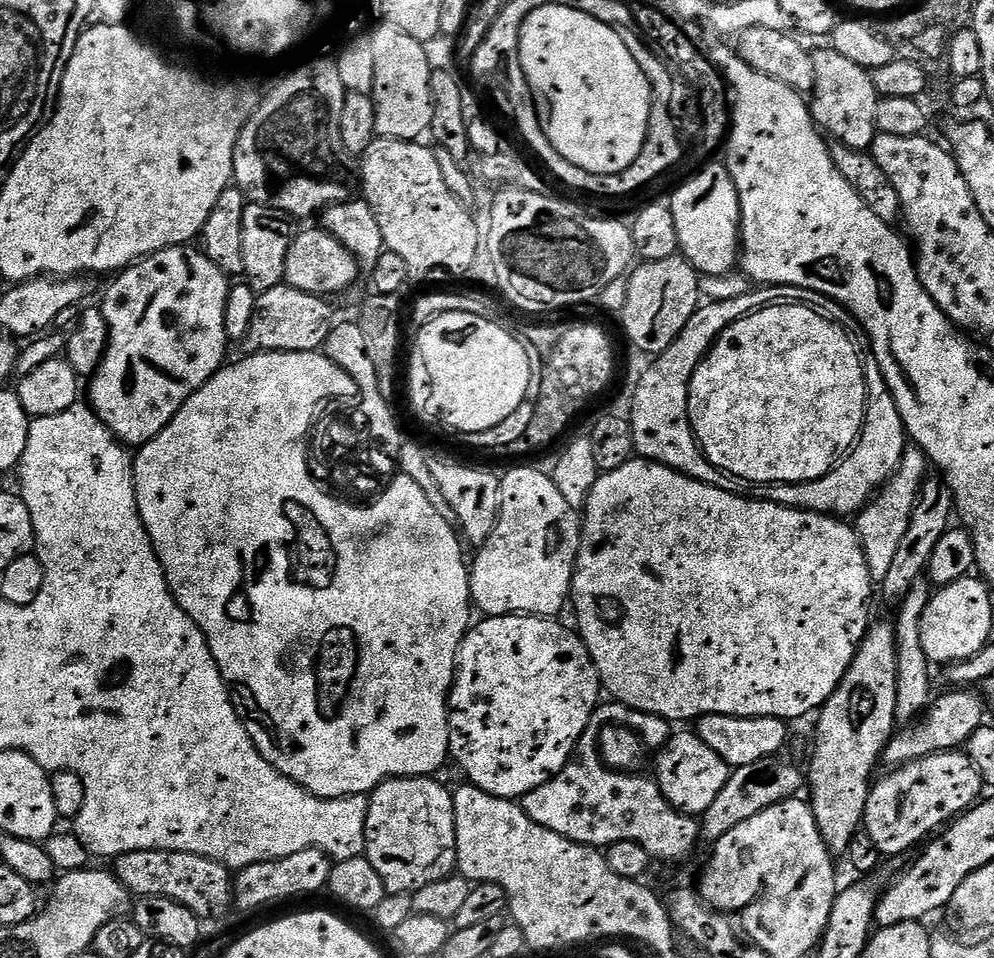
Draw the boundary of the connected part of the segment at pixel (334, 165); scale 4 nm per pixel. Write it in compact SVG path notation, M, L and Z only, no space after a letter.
M330 55L306 61L273 90L272 96L261 99L248 125L240 131L236 147L234 184L244 193L245 201L273 208L289 218L319 217L333 205L346 204L357 195L358 172L352 169L353 157L342 142L342 106L348 94L346 86L342 86L342 74L338 74L338 66Z

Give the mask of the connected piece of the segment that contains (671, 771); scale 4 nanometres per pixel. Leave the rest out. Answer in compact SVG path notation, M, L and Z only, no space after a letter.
M692 730L677 731L657 756L660 757L656 760L654 779L670 806L690 817L703 817L704 812L710 810L714 798L718 798L722 786L726 786L730 775L728 764L718 758L718 754L714 754L714 750L710 750L710 746L706 746L706 742L702 742Z

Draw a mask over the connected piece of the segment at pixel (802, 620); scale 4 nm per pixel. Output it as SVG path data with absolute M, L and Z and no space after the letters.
M634 458L626 462L626 466L618 466L618 470L603 473L597 478L595 486L590 490L588 501L582 509L582 535L580 538L580 557L576 560L576 572L572 576L571 603L576 603L576 620L580 623L578 635L588 647L590 658L596 663L596 670L600 674L600 682L605 693L608 692L613 701L626 705L628 708L637 708L643 712L649 712L655 716L663 716L669 722L676 720L695 721L702 716L710 714L726 714L727 716L777 716L785 722L793 722L799 716L808 716L824 707L824 704L834 694L834 690L842 682L842 678L852 665L852 659L856 657L856 650L863 642L865 634L870 627L868 620L868 603L872 600L872 587L874 581L868 563L864 547L860 545L860 536L851 523L823 512L810 512L807 508L789 508L786 504L775 504L772 500L753 500L747 496L737 496L729 492L727 488L716 488L713 484L703 484L700 480L694 480L691 476L677 472L674 468L667 468L665 464L658 464L643 458Z

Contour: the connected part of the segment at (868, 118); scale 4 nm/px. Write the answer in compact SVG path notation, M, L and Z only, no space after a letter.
M831 50L820 53L817 51L812 61L816 87L810 100L810 107L817 128L827 133L829 137L832 135L833 141L857 150L871 149L878 135L876 119L878 102L882 98L876 92L871 71L850 62L850 58L842 58L842 54Z

